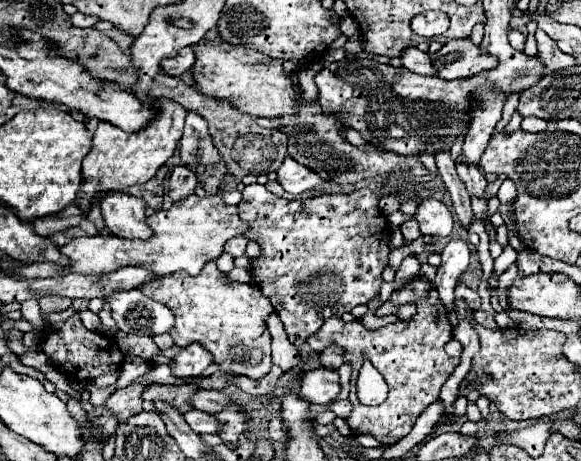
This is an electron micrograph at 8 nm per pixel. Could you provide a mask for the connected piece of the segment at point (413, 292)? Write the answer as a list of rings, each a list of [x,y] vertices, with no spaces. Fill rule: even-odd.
[[[417,277],[411,283],[397,289],[391,295],[391,301],[393,301],[393,305],[405,305],[405,303],[417,305],[415,317],[411,321],[399,319],[399,321],[385,325],[381,329],[375,329],[375,331],[365,329],[365,325],[361,321],[345,323],[341,317],[331,317],[323,323],[323,327],[313,337],[307,339],[307,345],[319,355],[325,351],[325,347],[335,344],[345,351],[345,363],[349,361],[351,369],[353,369],[351,393],[349,393],[353,411],[349,413],[349,417],[345,421],[349,423],[353,435],[367,433],[385,445],[393,445],[393,443],[401,441],[411,431],[411,427],[413,427],[415,419],[421,415],[421,411],[439,399],[441,385],[447,381],[447,377],[457,367],[455,359],[453,359],[453,367],[451,367],[451,357],[443,349],[445,343],[451,341],[453,333],[451,333],[451,323],[447,319],[447,309],[441,305],[441,301],[437,297],[437,289],[429,281]],[[365,357],[385,377],[385,381],[389,385],[387,401],[377,407],[361,405],[357,399],[357,393],[355,393],[357,375],[359,375],[359,369],[361,369]]]

